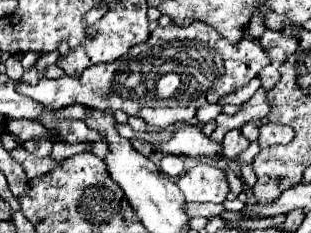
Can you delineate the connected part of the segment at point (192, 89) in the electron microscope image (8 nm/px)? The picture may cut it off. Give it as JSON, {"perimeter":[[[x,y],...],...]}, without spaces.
{"perimeter":[[[193,22],[191,26],[157,26],[155,32],[149,36],[147,42],[139,44],[139,56],[127,54],[115,62],[105,62],[99,66],[89,66],[79,76],[63,76],[59,80],[39,80],[37,86],[19,82],[16,84],[17,92],[41,102],[47,110],[51,108],[65,108],[71,104],[85,104],[89,108],[97,110],[123,110],[125,114],[141,116],[149,126],[155,126],[159,130],[165,130],[177,123],[189,123],[200,106],[209,102],[217,102],[219,98],[227,96],[229,92],[235,92],[251,82],[267,66],[271,58],[267,58],[267,50],[259,46],[259,38],[251,38],[249,30],[243,30],[243,38],[235,42],[225,42],[225,38],[219,38],[219,32],[205,22]]]}

